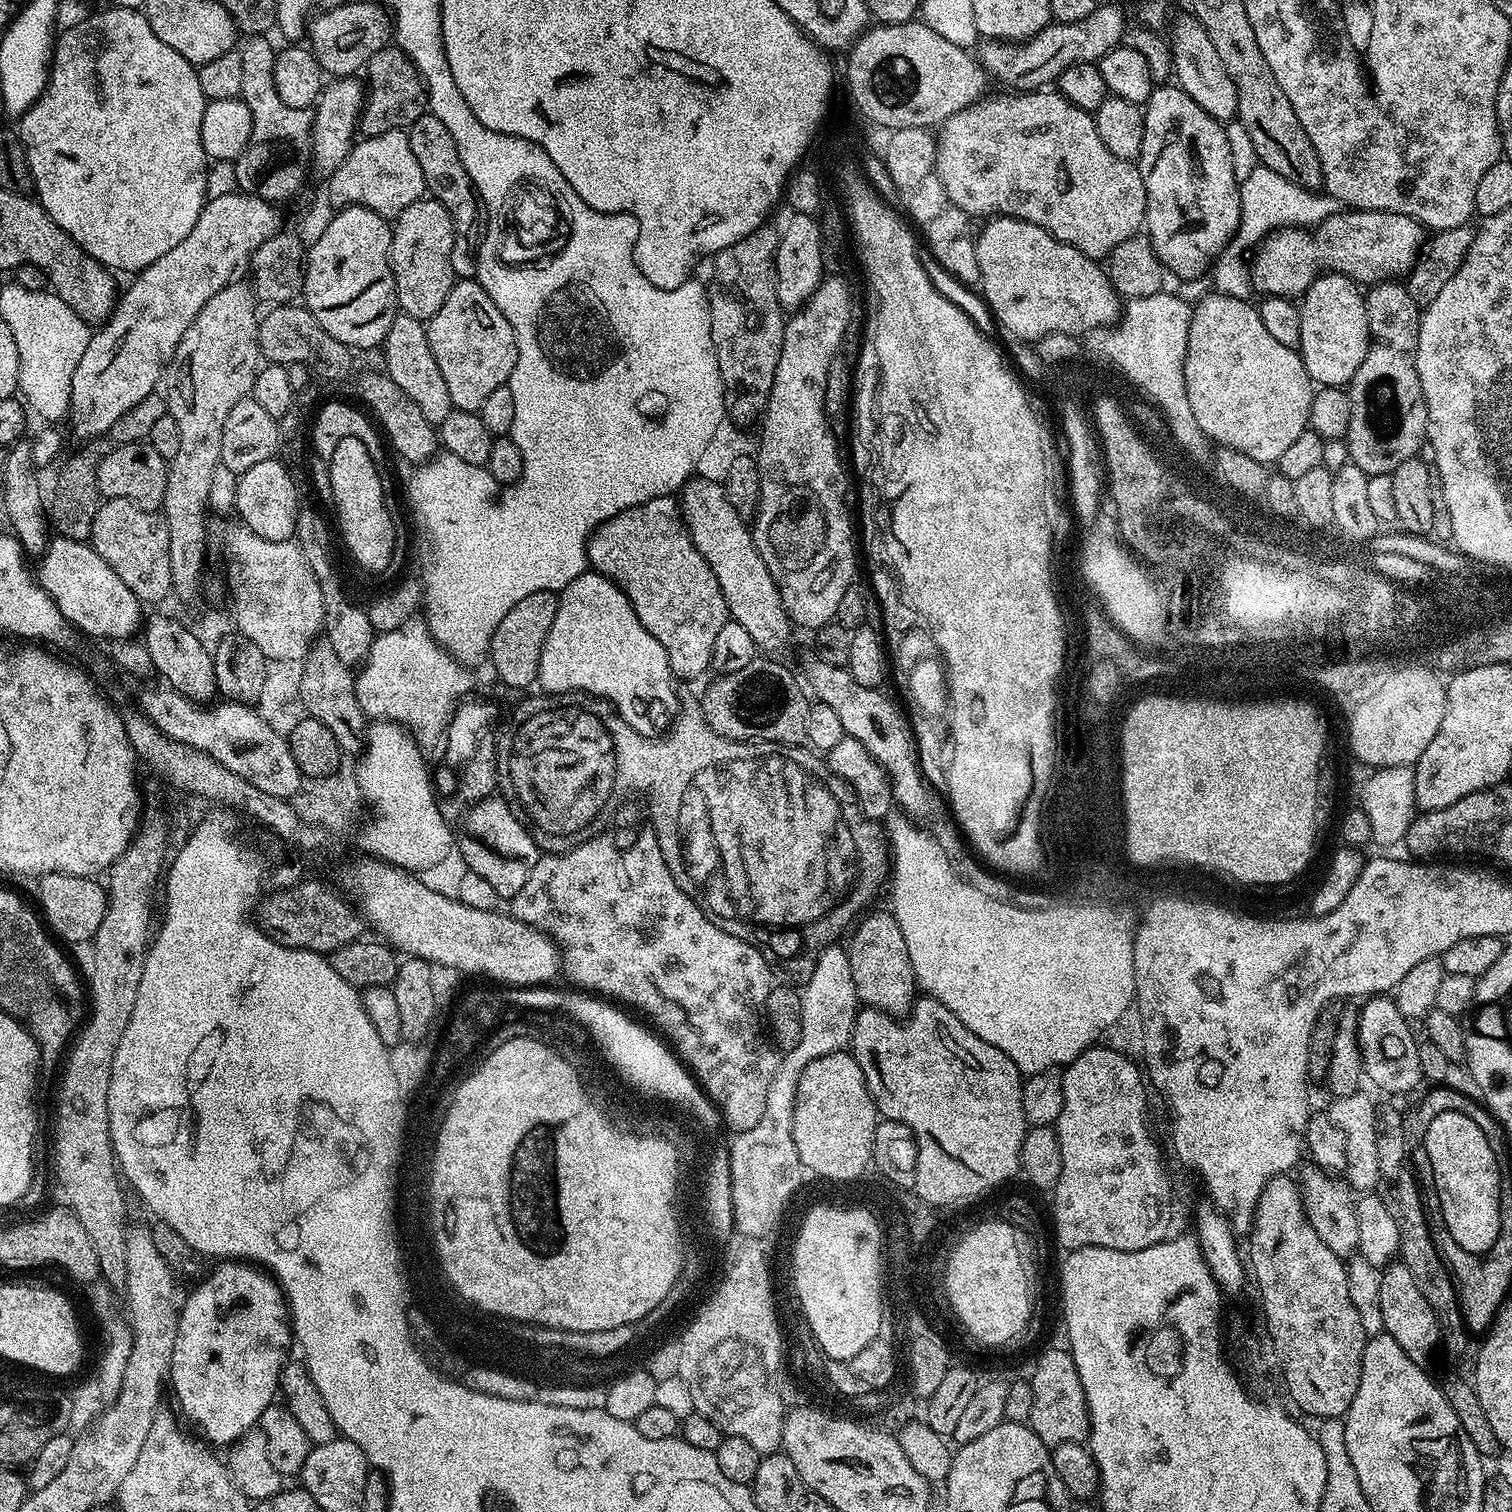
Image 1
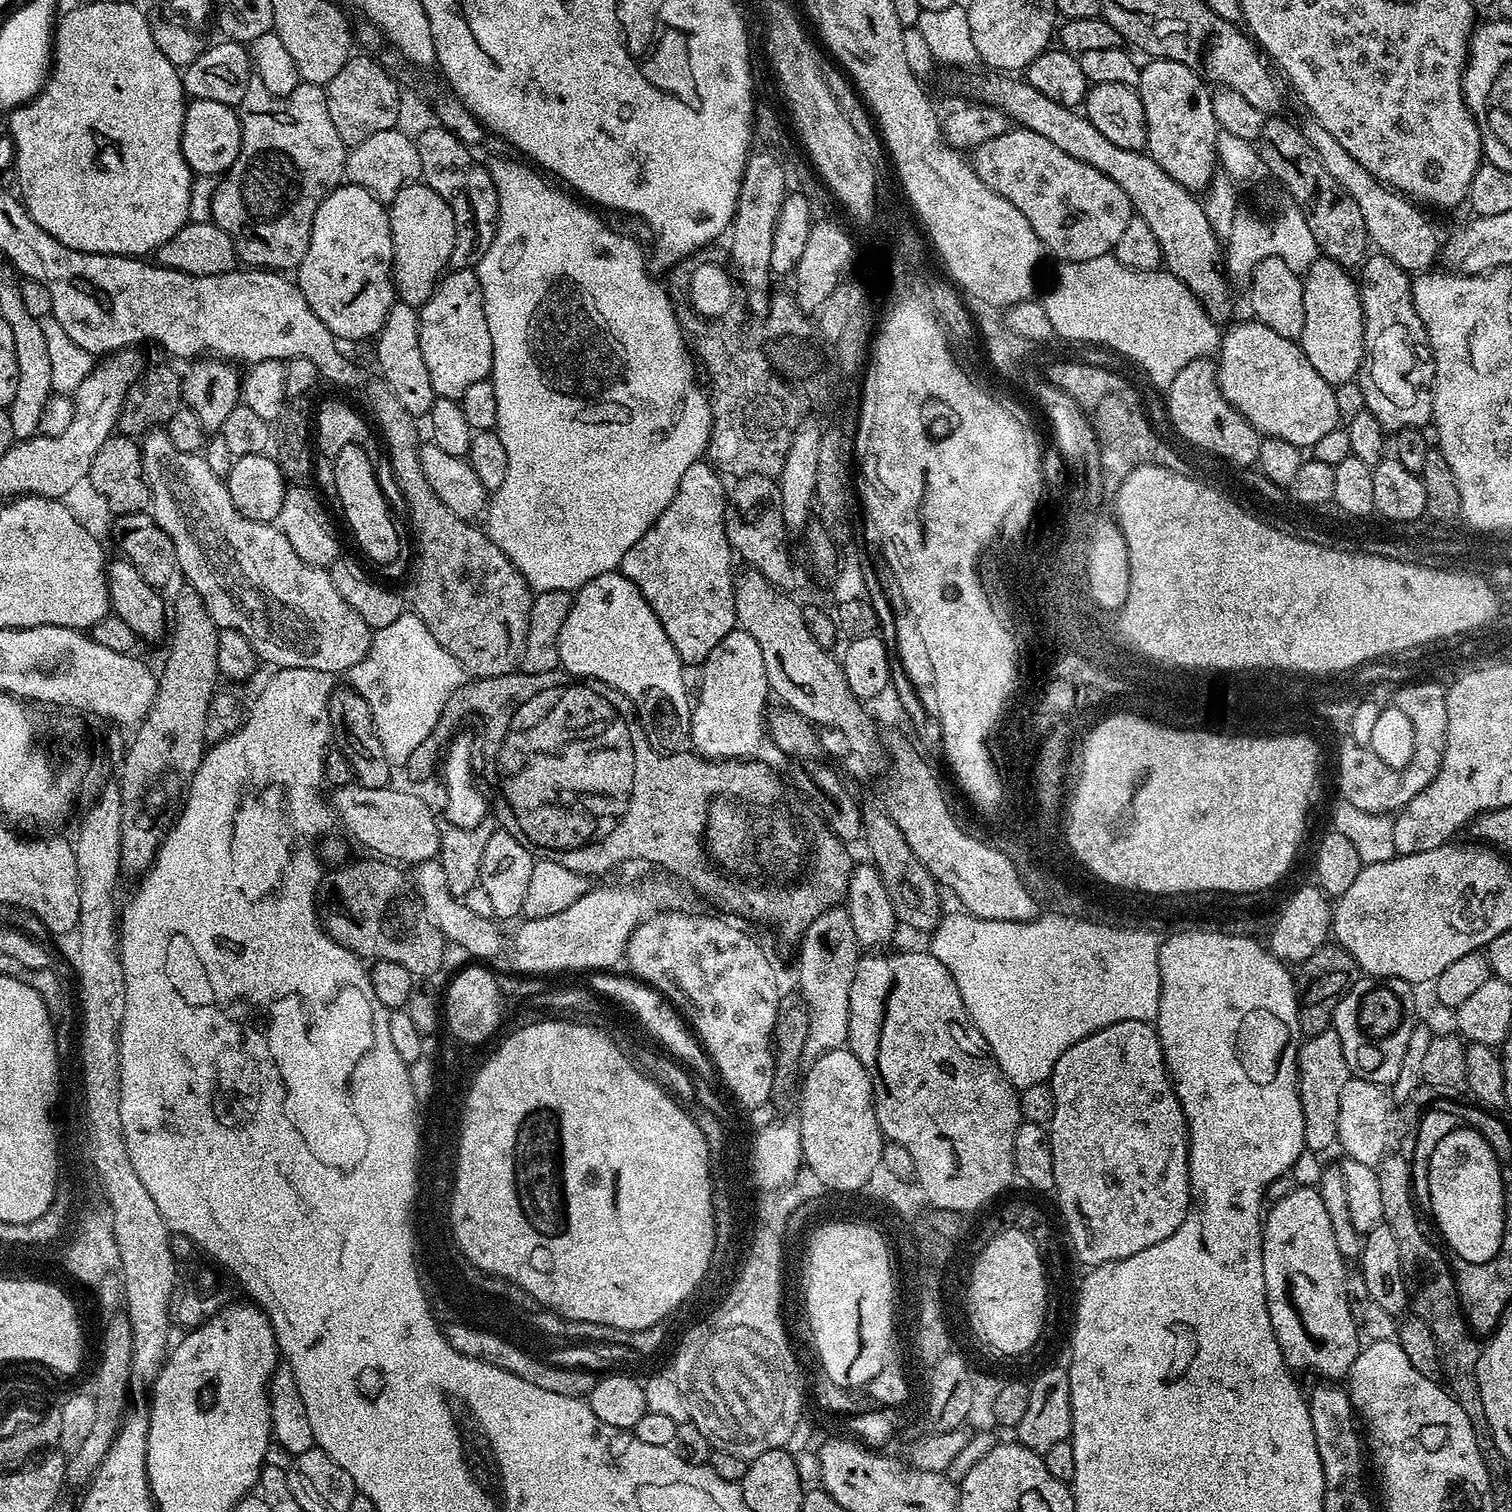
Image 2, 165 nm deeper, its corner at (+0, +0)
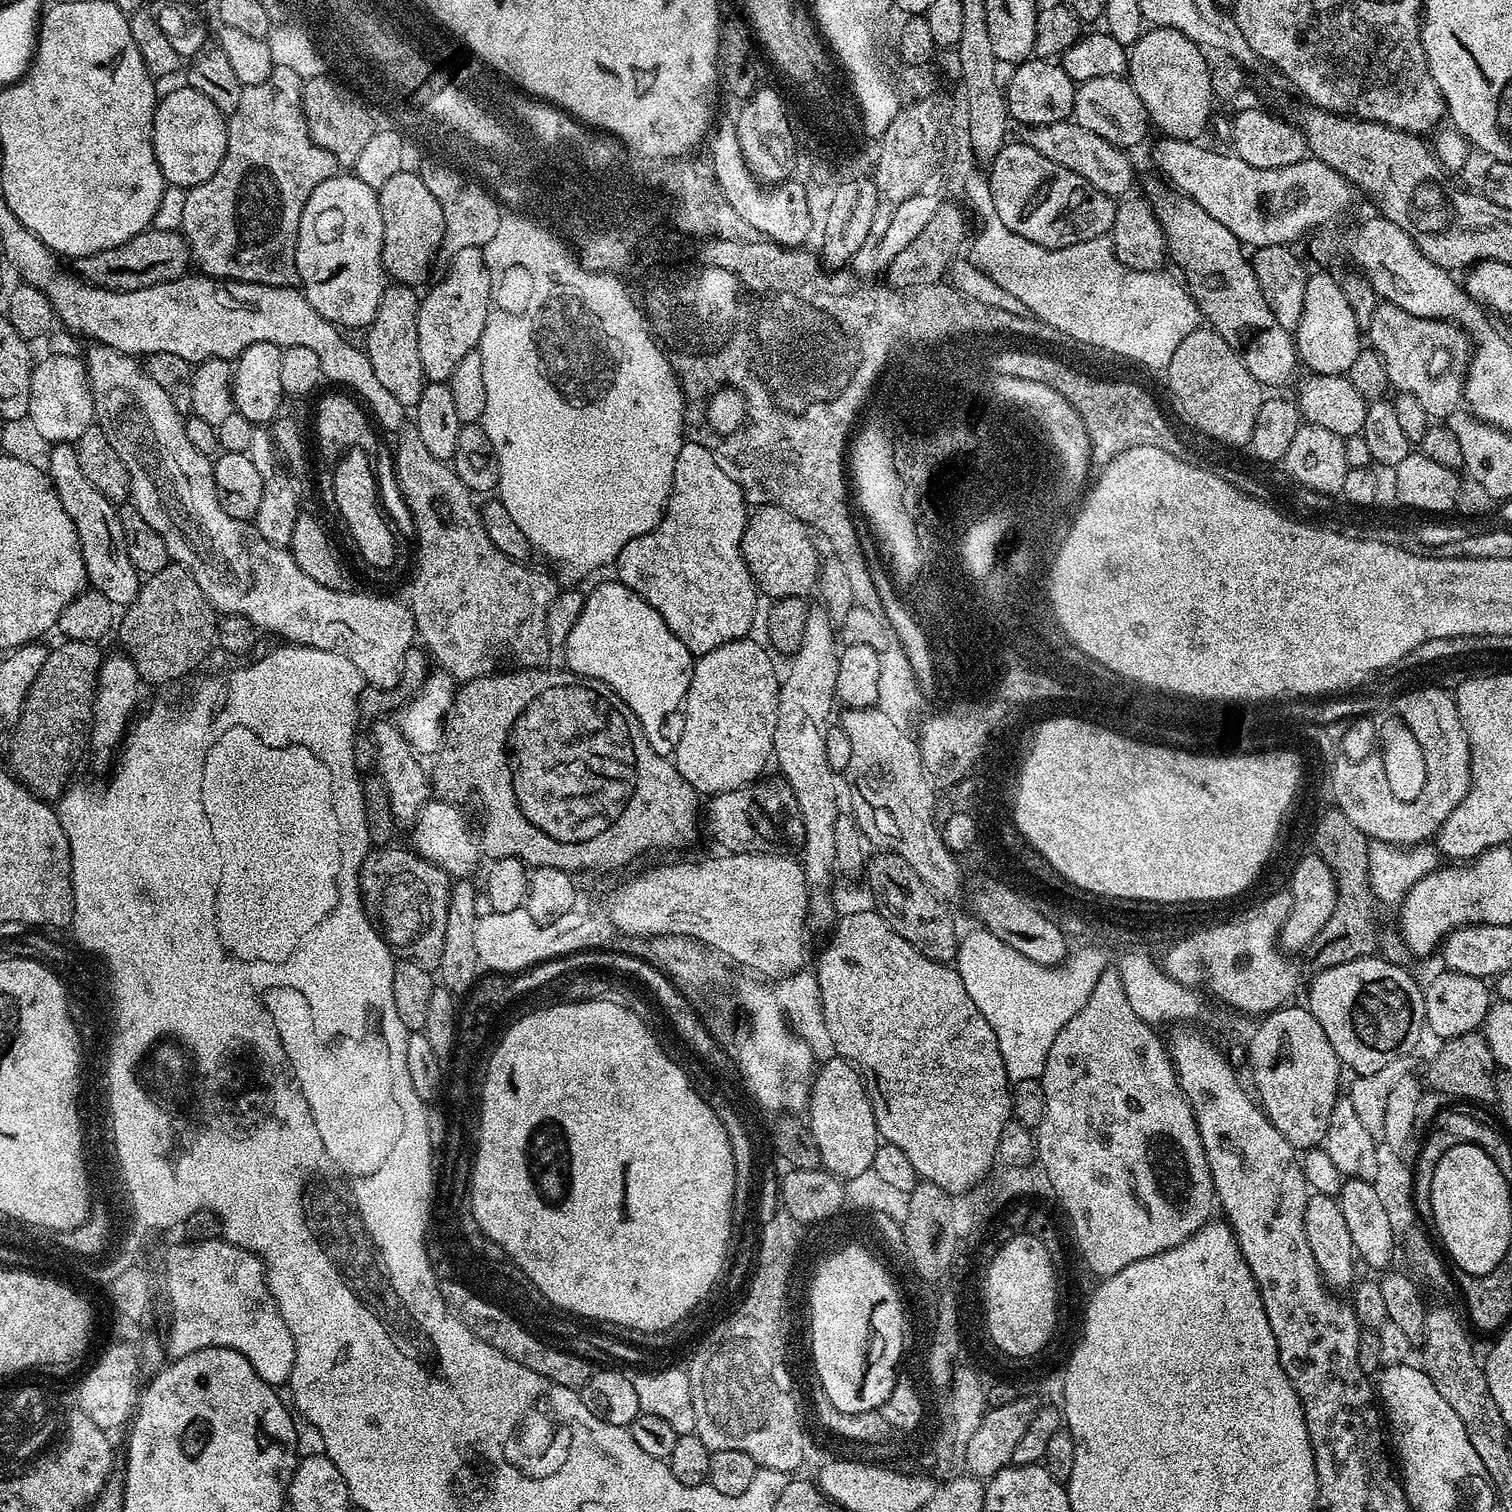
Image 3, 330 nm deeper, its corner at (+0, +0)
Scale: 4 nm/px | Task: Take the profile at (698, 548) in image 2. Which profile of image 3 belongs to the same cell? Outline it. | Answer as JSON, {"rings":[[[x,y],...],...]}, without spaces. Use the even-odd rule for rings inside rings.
{"rings":[[[684,443],[682,450],[678,450],[678,462],[674,462],[674,478],[672,479],[672,492],[668,495],[668,504],[664,508],[664,516],[656,523],[656,528],[622,546],[622,550],[617,554],[614,561],[616,568],[615,579],[626,587],[634,589],[640,597],[647,602],[651,608],[658,610],[658,614],[666,622],[668,629],[676,635],[690,650],[693,657],[705,656],[710,650],[722,646],[731,640],[743,640],[749,635],[752,628],[752,619],[756,616],[756,596],[758,589],[752,580],[752,575],[748,572],[748,567],[744,561],[744,555],[740,552],[740,543],[744,533],[744,525],[748,523],[750,515],[749,505],[746,503],[743,490],[740,488],[739,479],[729,469],[722,469],[715,462],[714,454],[701,443]]]}

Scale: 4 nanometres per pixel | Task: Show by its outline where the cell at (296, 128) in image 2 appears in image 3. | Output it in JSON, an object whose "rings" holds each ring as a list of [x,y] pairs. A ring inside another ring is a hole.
{"rings":[[[273,67],[266,82],[241,87],[238,106],[227,117],[227,122],[228,145],[218,170],[206,182],[186,191],[182,233],[191,259],[203,275],[215,276],[218,280],[245,280],[283,288],[295,285],[298,280],[296,243],[302,210],[315,188],[338,172],[334,154],[322,150],[308,133],[302,79],[294,70]]]}

